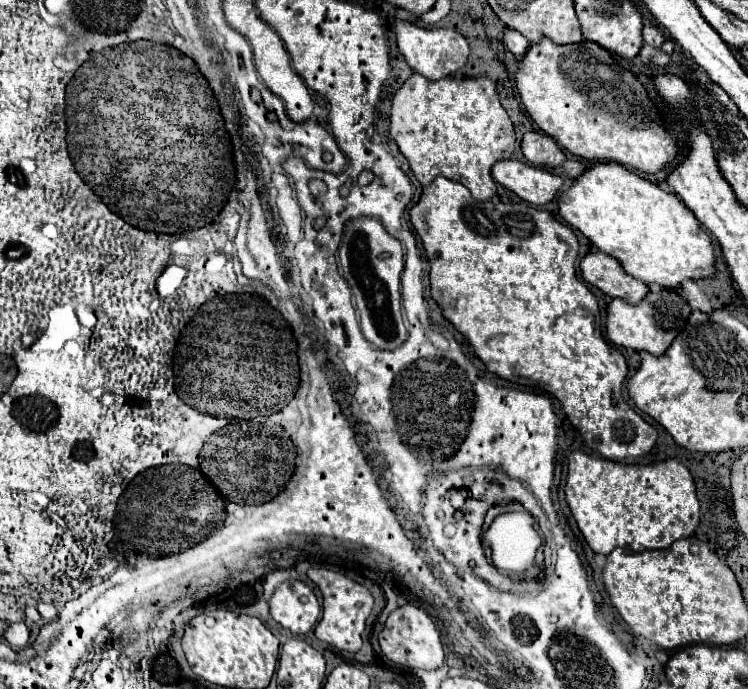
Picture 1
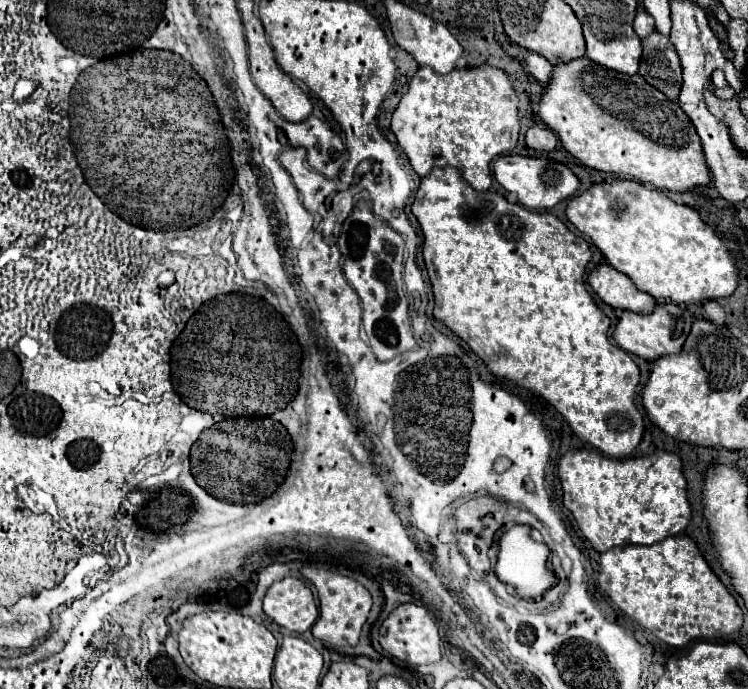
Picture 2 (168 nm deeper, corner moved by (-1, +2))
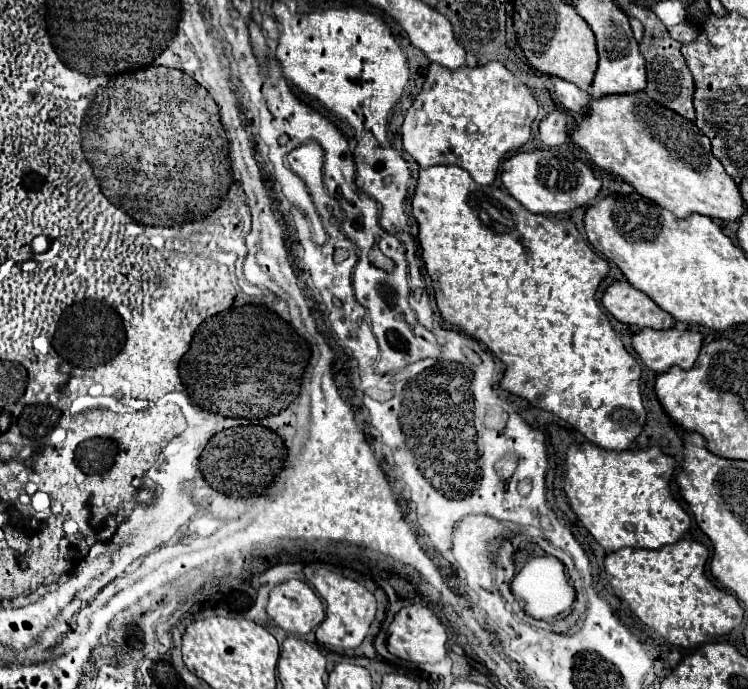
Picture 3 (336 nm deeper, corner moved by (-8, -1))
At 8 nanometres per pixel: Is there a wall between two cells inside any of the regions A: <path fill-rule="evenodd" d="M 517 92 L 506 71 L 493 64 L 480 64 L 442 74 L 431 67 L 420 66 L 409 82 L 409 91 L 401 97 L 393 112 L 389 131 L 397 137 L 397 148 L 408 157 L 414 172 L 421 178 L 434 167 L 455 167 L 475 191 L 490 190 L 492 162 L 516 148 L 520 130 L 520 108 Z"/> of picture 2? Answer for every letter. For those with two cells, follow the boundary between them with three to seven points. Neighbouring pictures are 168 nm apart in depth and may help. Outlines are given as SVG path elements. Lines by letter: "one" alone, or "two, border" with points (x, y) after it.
A: one

